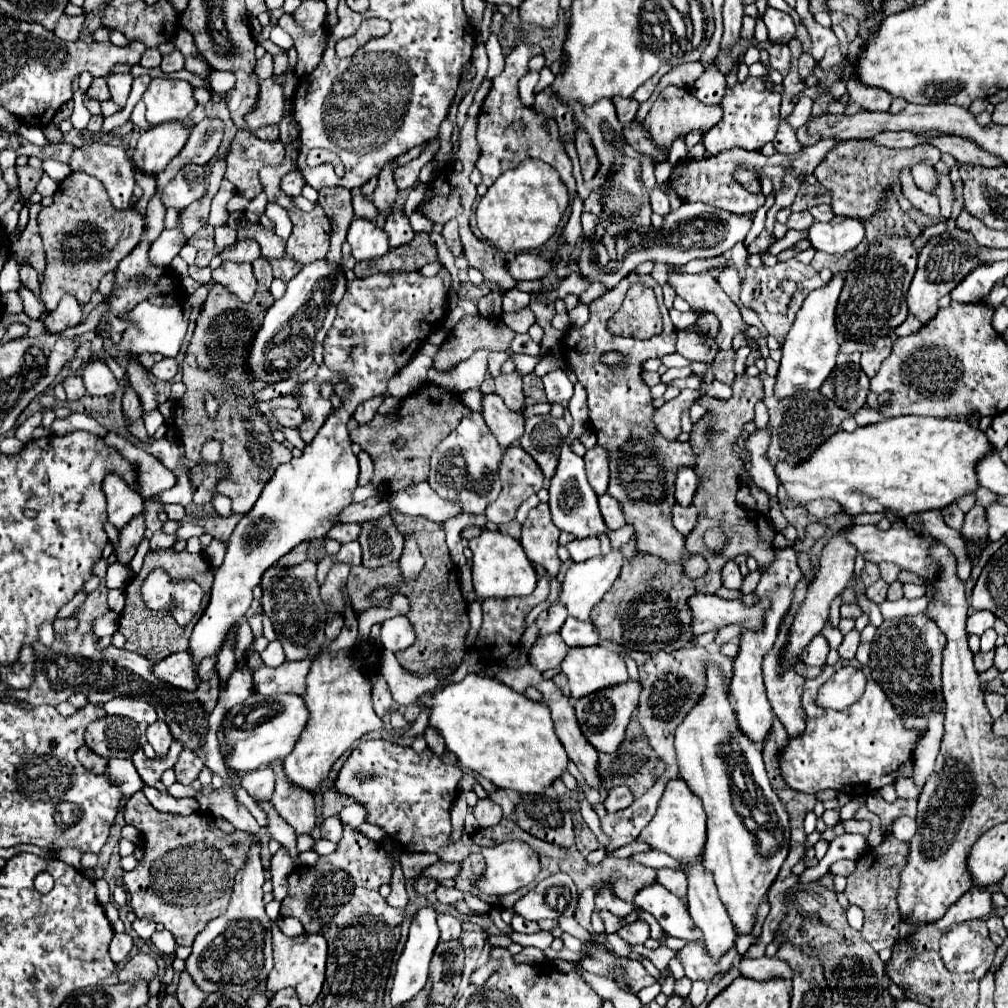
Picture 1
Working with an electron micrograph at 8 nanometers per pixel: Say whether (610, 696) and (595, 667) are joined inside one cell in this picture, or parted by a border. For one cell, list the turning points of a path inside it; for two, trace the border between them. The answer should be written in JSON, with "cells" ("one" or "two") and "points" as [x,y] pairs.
{"cells":"two","points":[[573,701],[584,697],[586,694],[604,689],[606,686],[613,686],[630,679]]}

